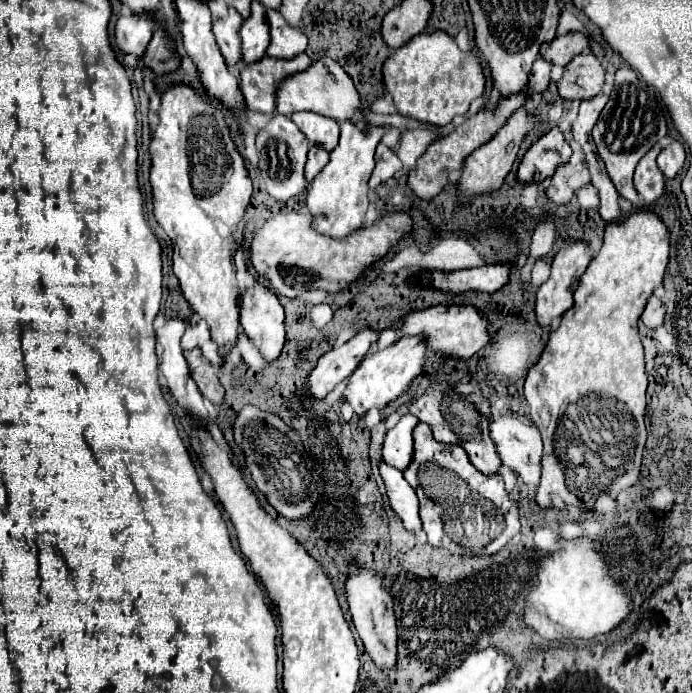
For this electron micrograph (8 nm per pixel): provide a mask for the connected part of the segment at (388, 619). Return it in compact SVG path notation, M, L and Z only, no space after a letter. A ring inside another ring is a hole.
M349 565L347 569L347 603L349 603L349 613L353 617L353 625L363 641L365 651L369 657L379 665L379 667L395 667L397 661L397 623L393 615L393 599L391 595L381 587L383 577L375 571L361 569L357 565Z

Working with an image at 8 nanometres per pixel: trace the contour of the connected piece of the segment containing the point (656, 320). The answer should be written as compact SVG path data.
M651 295L649 301L647 301L647 307L645 307L643 315L641 315L641 321L649 329L655 329L655 327L663 325L663 319L665 319L665 305L655 295Z

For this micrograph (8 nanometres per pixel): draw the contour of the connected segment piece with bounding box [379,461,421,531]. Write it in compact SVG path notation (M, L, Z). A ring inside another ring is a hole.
M385 461L379 463L379 473L385 481L385 491L391 503L391 509L401 517L403 525L409 531L421 529L421 519L419 519L419 503L415 491L409 487L405 481L403 473L397 467L387 465Z

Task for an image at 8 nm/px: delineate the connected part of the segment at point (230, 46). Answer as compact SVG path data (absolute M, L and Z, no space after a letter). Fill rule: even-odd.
M229 7L229 13L221 19L213 21L213 33L219 45L221 55L225 57L227 65L237 65L241 61L241 37L239 37L239 29L241 29L241 15Z

